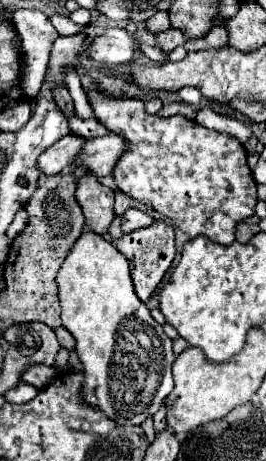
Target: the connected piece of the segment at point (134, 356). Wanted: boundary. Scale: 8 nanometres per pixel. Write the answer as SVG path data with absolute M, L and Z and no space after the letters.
M85 229L69 251L69 257L65 257L61 269L57 271L57 287L63 309L63 327L75 337L75 351L85 367L85 401L109 413L109 417L119 425L141 425L149 415L159 409L159 405L173 389L171 365L175 361L175 353L173 341L151 317L151 311L133 289L129 259L125 259L125 255L117 251L117 247L109 239L101 237L99 233L89 233L89 229Z

